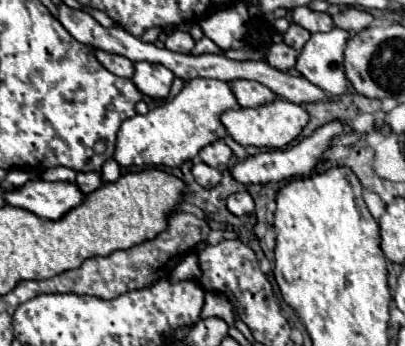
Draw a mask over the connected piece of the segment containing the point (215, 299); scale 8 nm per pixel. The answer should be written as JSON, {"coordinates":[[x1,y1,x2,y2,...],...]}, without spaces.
{"coordinates":[[207,291,207,293,205,293,205,305,203,305,201,317,203,317,203,319,207,319,207,317,219,317,219,319,223,319,229,327,233,327,235,321,237,321,237,311,235,311,235,307,231,305,231,301,229,301,225,295]]}

